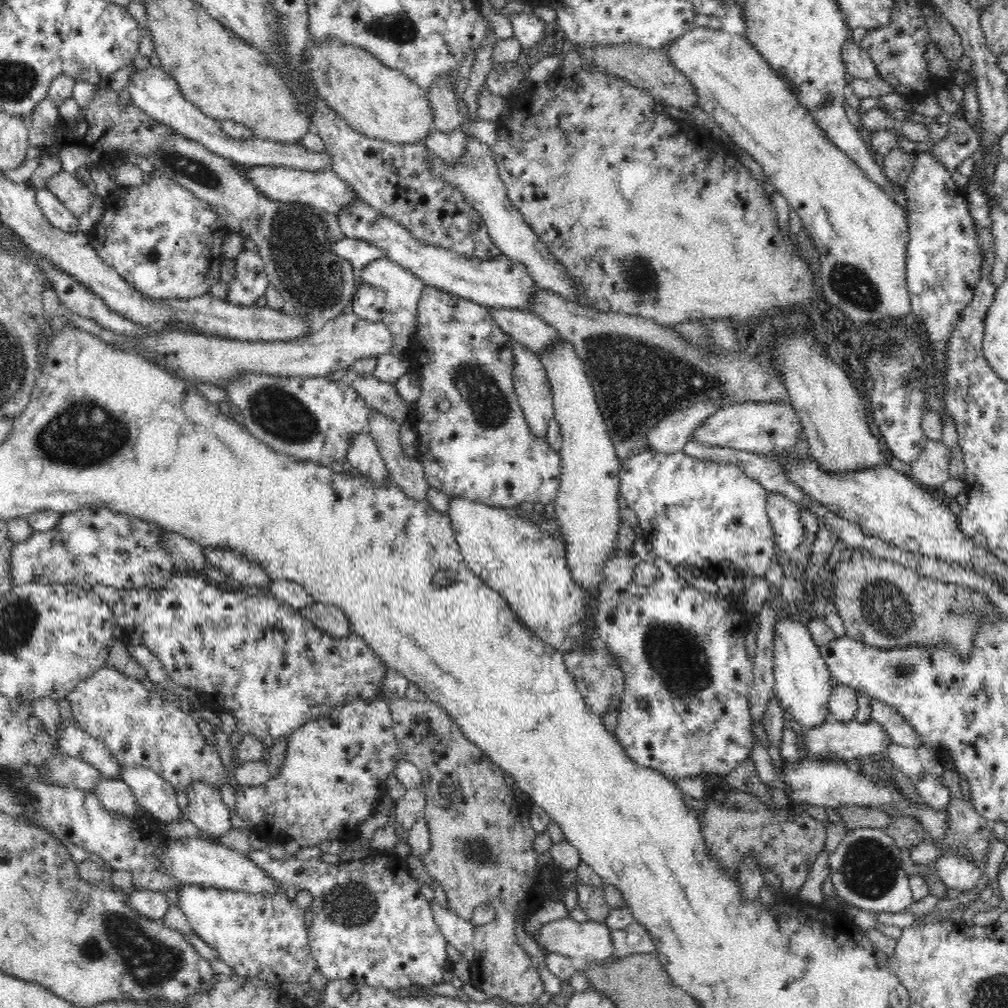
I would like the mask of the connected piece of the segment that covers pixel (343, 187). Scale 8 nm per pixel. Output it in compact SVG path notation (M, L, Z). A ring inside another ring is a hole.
M241 165L240 169L244 169L242 173L246 173L246 177L258 187L258 191L268 195L270 200L300 203L335 215L340 214L346 206L358 202L359 196L356 190L330 168L309 171L276 165L248 165L247 167Z

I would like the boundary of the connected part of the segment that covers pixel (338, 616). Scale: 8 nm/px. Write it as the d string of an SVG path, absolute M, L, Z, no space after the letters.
M315 601L314 604L300 609L300 613L333 638L342 638L353 632L348 617L337 606Z

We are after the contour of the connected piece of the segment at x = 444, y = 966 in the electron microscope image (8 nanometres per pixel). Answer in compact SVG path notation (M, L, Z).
M268 850L249 852L245 852L245 855L274 881L286 887L306 890L312 895L313 918L309 927L309 945L318 969L329 980L340 979L394 992L401 988L410 989L412 985L439 985L444 974L451 970L446 937L434 921L428 899L420 893L421 884L412 877L406 863L395 854L372 850L363 859L328 863L320 857L300 859L287 856L286 860L276 860L269 856Z

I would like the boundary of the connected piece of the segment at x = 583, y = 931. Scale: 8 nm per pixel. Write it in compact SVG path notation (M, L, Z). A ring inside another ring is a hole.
M568 916L542 924L532 936L544 952L563 954L579 960L580 963L606 962L612 954L612 931L606 923L598 921L577 922Z

